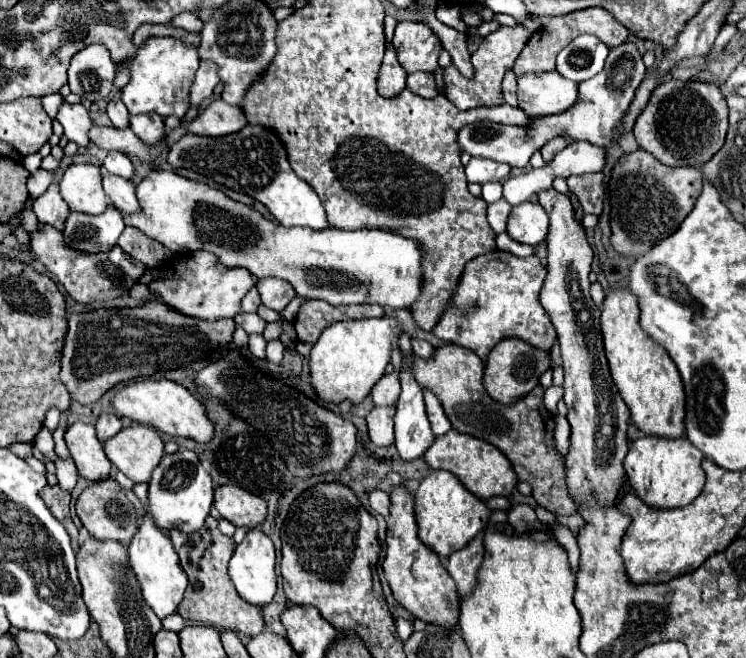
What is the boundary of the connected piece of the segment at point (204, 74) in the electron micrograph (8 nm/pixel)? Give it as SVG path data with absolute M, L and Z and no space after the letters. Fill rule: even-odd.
M212 61L200 63L200 67L196 71L196 79L190 87L190 103L200 105L204 99L208 99L218 81L220 79L216 79L216 67L212 65Z

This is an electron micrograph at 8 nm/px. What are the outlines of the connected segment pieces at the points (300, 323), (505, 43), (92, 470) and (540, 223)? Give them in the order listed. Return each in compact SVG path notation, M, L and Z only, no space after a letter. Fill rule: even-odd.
M306 301L294 321L294 331L298 341L314 345L320 333L330 323L346 321L346 319L368 319L368 317L384 317L382 307L370 303L332 307L326 301Z
M522 25L518 27L500 27L498 31L490 33L488 37L484 37L484 41L480 43L480 49L476 53L472 53L472 65L476 69L476 77L466 79L460 73L456 73L456 67L450 65L444 69L444 79L446 79L446 97L458 107L458 109L472 109L472 107L480 107L480 105L502 105L502 77L504 71L510 69L516 61L516 57L520 55L522 47L526 45L526 41L530 39L532 31L524 29Z
M78 421L66 429L64 439L72 455L72 461L76 463L78 475L82 475L88 481L100 481L110 475L112 463L108 461L92 425Z
M520 203L512 207L506 233L518 243L526 243L534 247L546 239L548 215L538 203Z

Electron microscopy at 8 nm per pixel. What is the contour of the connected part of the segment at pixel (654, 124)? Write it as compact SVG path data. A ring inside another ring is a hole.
M670 79L660 83L634 123L638 147L670 167L700 167L722 145L728 131L728 105L718 85Z

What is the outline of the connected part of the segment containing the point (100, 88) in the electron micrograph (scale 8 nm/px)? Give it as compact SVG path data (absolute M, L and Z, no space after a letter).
M88 45L78 51L68 67L70 91L80 95L82 101L94 103L106 99L112 91L118 65L110 59L104 45Z

